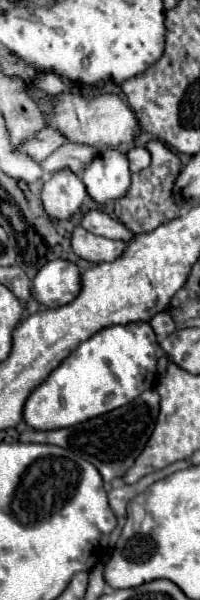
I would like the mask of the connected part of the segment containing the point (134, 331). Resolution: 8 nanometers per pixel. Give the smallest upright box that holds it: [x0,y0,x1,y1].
[23,322,159,430]

